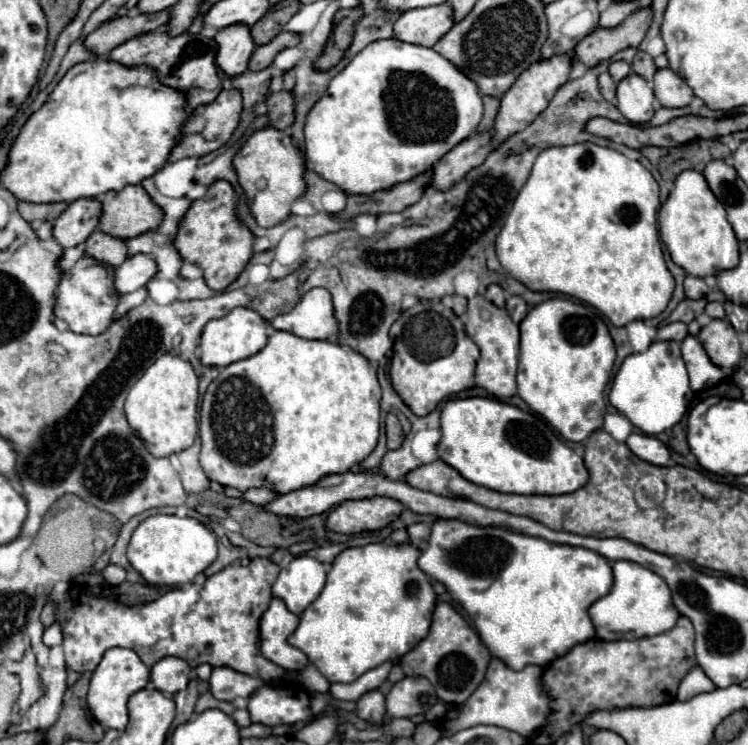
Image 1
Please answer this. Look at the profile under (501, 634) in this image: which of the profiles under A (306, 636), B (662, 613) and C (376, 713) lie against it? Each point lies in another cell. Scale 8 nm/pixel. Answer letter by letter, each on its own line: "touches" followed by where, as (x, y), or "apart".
A: touches (417, 561)
B: touches (600, 598)
C: apart

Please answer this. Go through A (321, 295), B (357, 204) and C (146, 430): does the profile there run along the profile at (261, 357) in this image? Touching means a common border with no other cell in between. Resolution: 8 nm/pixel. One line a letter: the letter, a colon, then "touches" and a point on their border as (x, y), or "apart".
A: touches (301, 336)
B: apart
C: touches (198, 417)

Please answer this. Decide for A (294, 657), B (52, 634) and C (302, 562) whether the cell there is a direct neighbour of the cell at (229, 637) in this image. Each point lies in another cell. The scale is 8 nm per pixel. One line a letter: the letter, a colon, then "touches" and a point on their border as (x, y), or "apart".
A: touches (259, 641)
B: touches (62, 630)
C: touches (275, 581)

